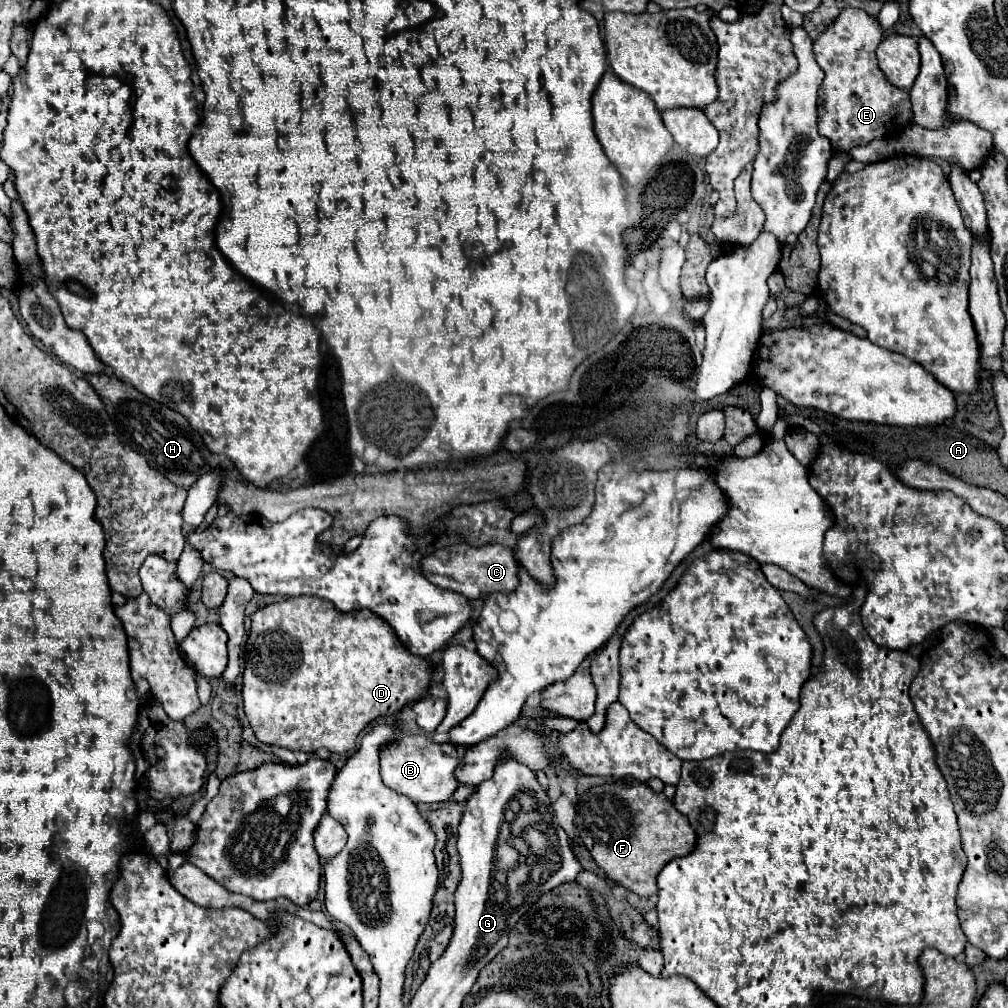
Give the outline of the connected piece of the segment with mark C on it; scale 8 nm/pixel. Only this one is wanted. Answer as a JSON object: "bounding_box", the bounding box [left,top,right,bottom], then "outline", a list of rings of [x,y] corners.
{"bounding_box":[421,544,521,600],"outline":[[[453,544],[427,556],[421,562],[421,570],[429,582],[441,588],[449,588],[459,594],[465,594],[471,600],[477,600],[477,598],[491,596],[491,594],[515,592],[515,586],[519,586],[521,564],[515,558],[515,552],[511,548],[505,548],[499,544],[489,544],[481,548],[473,548],[467,544]]]}

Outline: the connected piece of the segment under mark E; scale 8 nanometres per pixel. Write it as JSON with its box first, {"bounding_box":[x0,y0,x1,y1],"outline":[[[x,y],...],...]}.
{"bounding_box":[813,8,911,152],"outline":[[[845,8],[839,12],[835,22],[813,42],[813,54],[817,58],[817,64],[825,72],[823,84],[819,88],[819,134],[831,140],[831,146],[835,150],[847,152],[855,146],[869,144],[873,138],[889,136],[895,130],[903,130],[907,124],[911,124],[911,102],[909,92],[899,90],[887,82],[883,72],[877,66],[875,48],[883,40],[883,28],[877,22],[875,16],[869,16],[863,10]]]}

